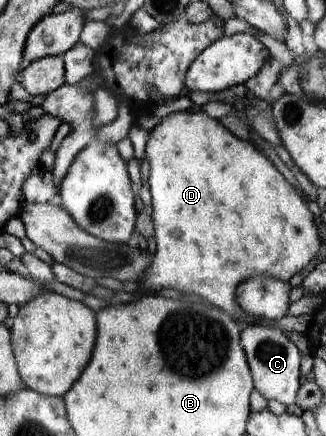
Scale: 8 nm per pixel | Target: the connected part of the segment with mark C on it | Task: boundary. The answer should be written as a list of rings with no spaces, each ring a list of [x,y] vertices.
[[[260,324],[242,325],[240,345],[244,350],[253,379],[253,386],[268,400],[276,400],[288,407],[296,401],[296,393],[303,380],[300,376],[300,350],[284,332]]]

